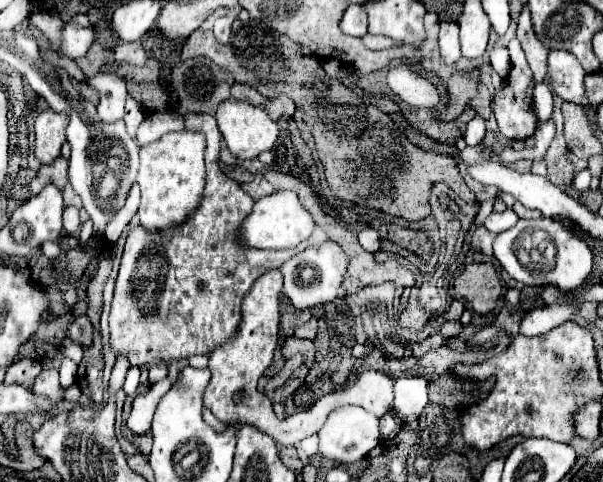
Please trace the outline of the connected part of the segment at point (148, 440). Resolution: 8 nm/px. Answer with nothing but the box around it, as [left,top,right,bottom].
[124,426,152,456]

